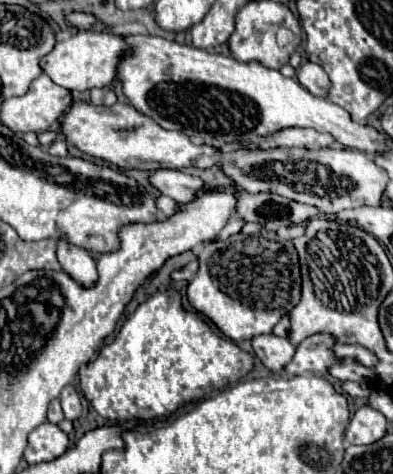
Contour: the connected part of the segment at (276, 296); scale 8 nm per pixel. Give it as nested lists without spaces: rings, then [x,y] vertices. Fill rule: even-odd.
[[[236,233],[226,241],[206,243],[198,253],[198,259],[200,269],[188,285],[188,301],[196,307],[196,311],[210,317],[232,341],[272,333],[274,325],[300,301],[302,279],[296,249],[292,241],[286,241],[274,233]]]

